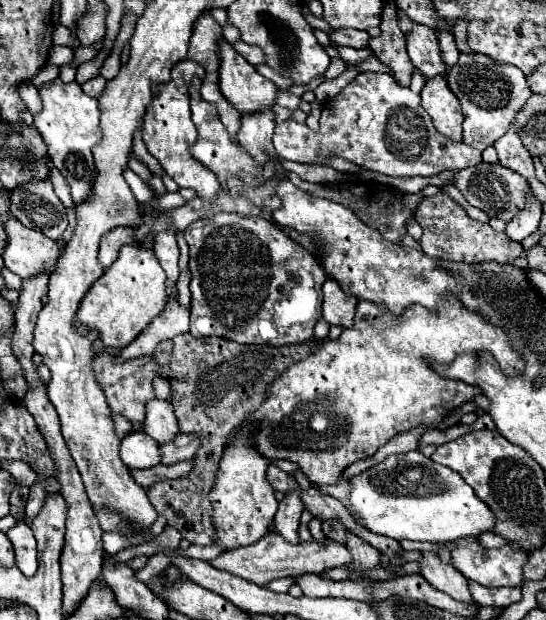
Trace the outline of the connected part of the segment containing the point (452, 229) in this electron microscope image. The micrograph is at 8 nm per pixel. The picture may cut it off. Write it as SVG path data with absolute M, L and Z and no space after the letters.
M438 192L436 196L424 198L420 208L416 210L416 222L424 228L420 246L422 250L432 256L432 258L442 258L442 260L452 260L452 262L486 262L486 260L496 260L500 264L508 264L522 256L522 244L512 242L506 238L504 232L496 232L490 228L490 224L480 224L472 220L466 210L452 200L446 192Z

